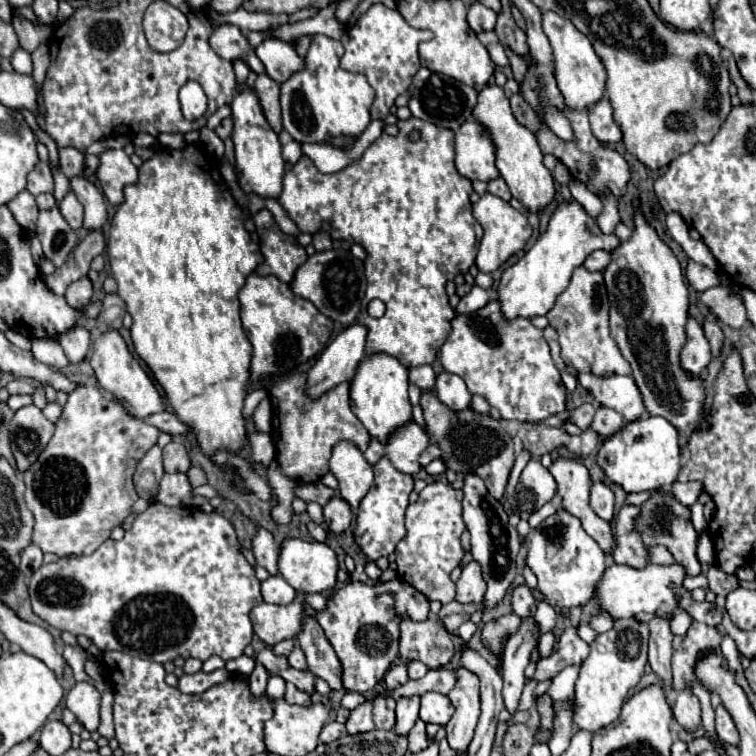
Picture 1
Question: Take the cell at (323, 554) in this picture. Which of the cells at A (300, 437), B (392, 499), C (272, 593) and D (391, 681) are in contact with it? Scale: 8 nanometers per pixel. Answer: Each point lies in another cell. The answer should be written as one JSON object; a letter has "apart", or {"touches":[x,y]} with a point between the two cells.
{"A":"apart","B":"apart","C":{"touches":[287,581]},"D":"apart"}

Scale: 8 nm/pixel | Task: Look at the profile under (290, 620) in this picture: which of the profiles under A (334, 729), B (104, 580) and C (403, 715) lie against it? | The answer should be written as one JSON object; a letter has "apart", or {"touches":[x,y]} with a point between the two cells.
{"A":"apart","B":{"touches":[250,618]},"C":"apart"}

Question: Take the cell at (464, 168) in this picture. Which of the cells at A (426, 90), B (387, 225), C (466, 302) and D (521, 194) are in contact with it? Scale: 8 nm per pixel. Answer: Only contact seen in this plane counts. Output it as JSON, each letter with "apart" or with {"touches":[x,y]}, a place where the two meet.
{"A":{"touches":[463,123]},"B":{"touches":[454,161]},"C":"apart","D":{"touches":[492,143]}}

